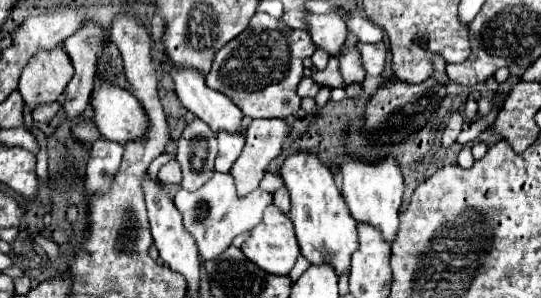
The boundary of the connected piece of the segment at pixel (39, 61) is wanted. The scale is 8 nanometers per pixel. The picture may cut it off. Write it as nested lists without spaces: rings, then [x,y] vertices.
[[[63,46],[51,52],[37,52],[21,72],[19,92],[23,100],[33,108],[41,102],[55,102],[69,80],[73,78],[73,66]]]

